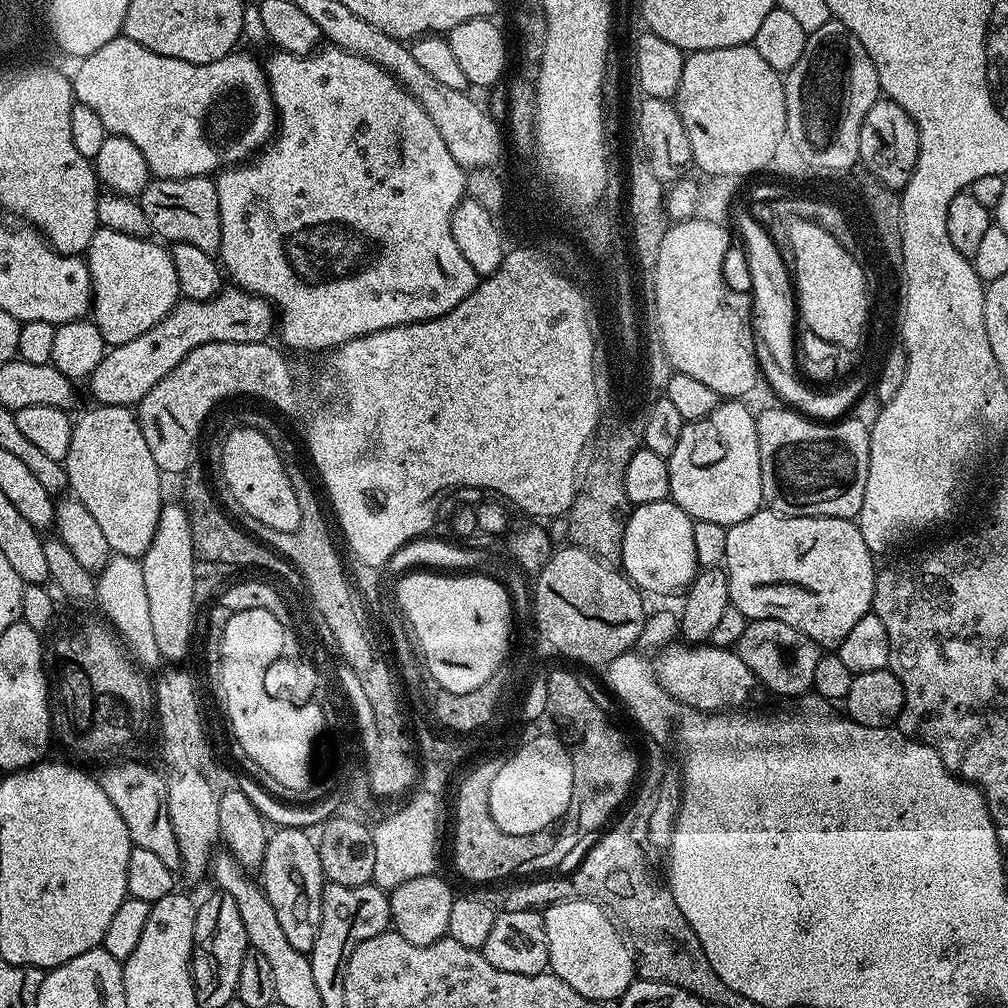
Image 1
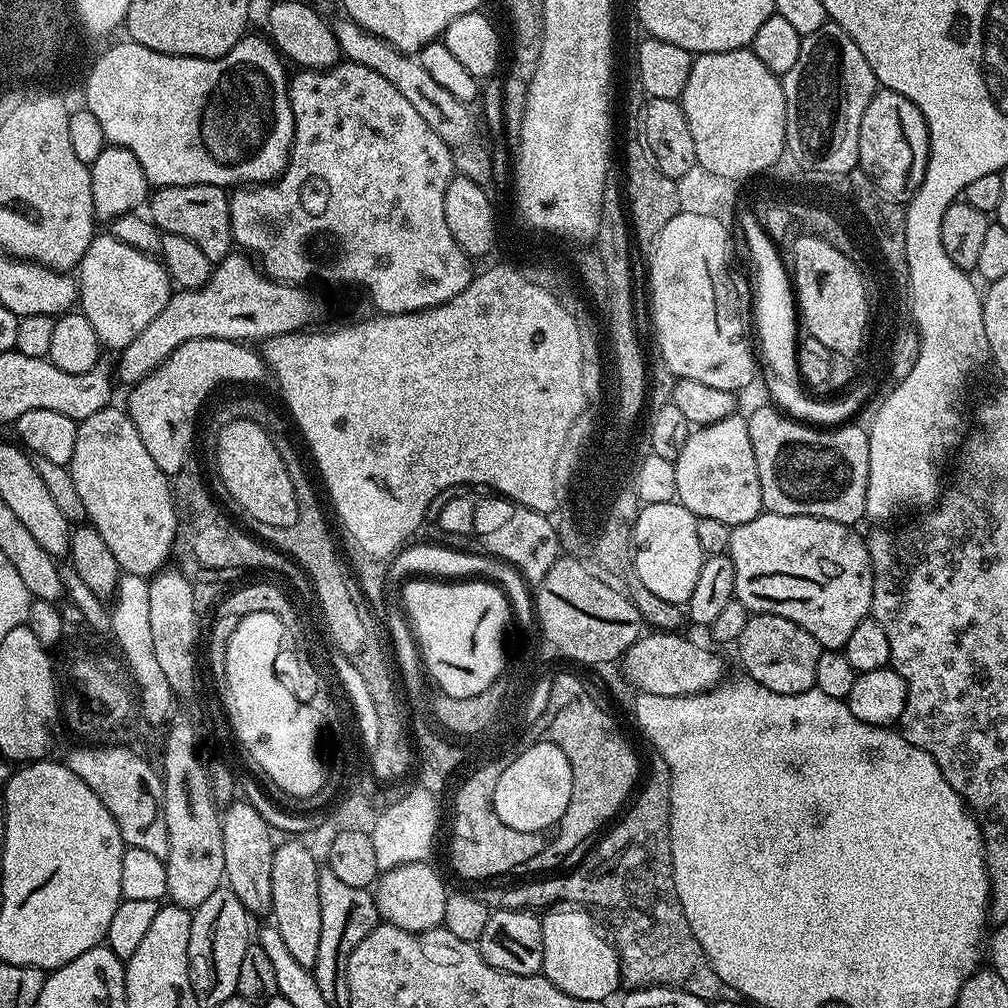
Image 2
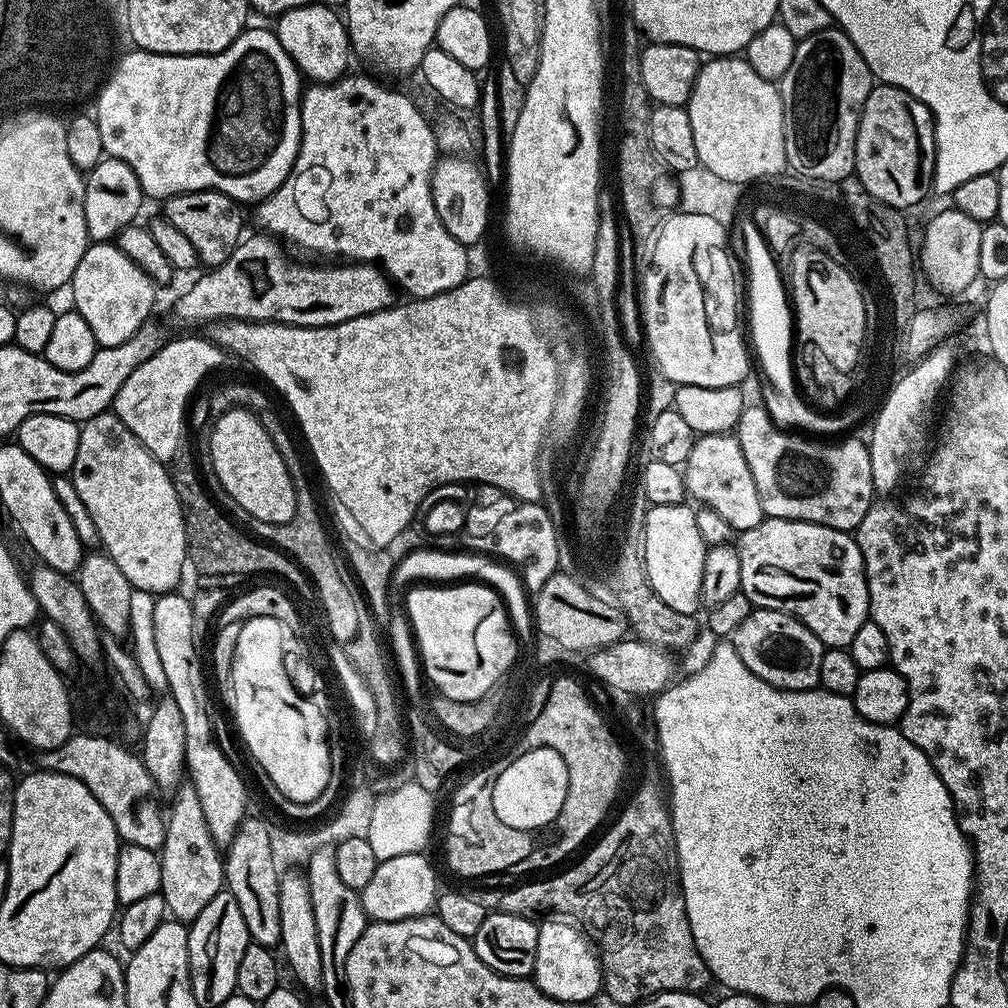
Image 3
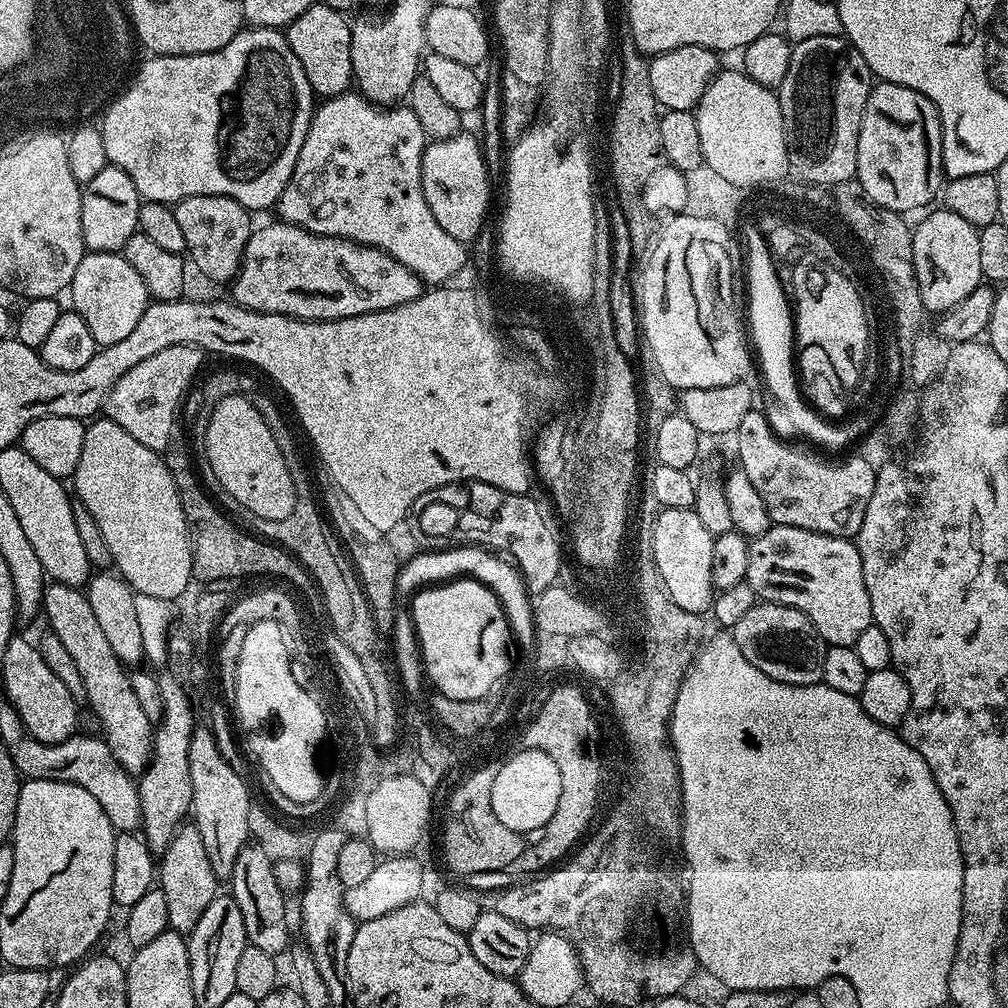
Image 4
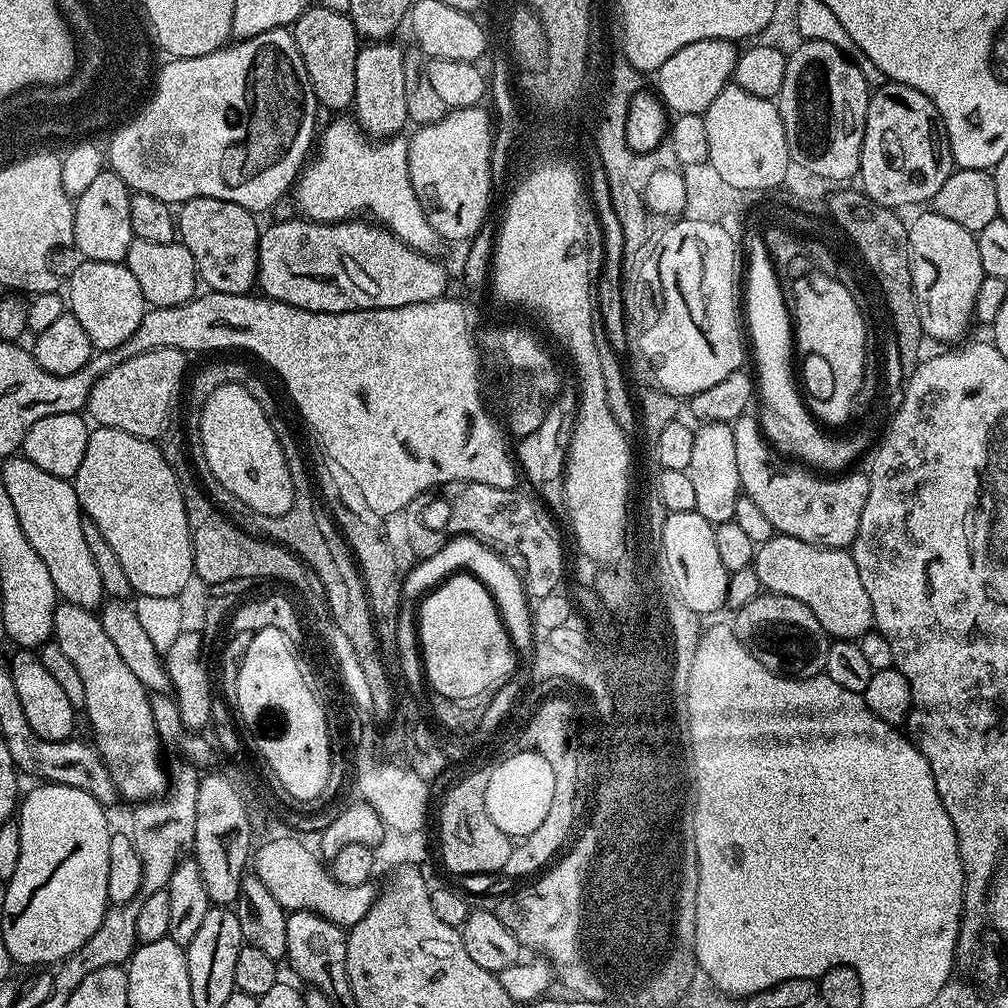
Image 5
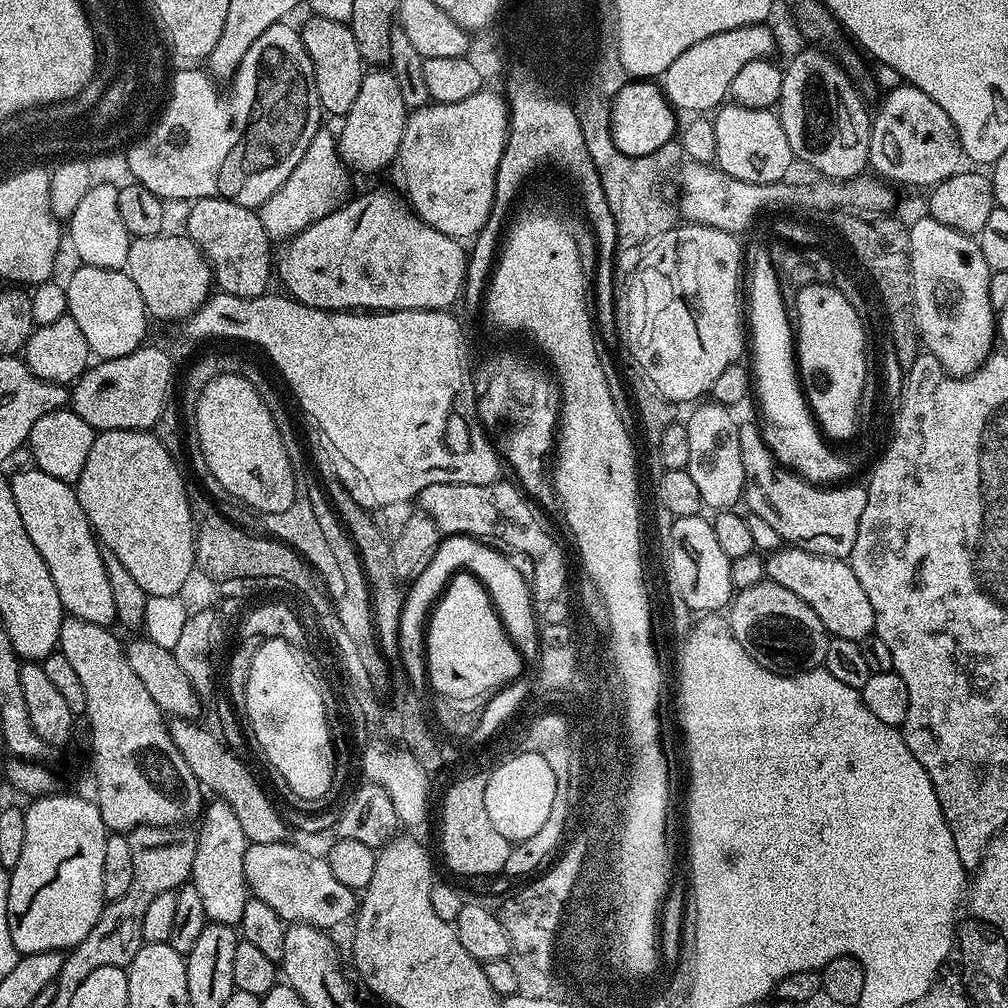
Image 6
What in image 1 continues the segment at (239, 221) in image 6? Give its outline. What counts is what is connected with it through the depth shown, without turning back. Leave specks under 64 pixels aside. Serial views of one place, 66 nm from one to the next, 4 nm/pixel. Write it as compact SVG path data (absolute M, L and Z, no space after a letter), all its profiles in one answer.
M191 176L190 178L149 179L146 190L139 197L146 214L149 229L161 241L181 244L190 242L198 250L216 254L222 242L222 218L218 210L218 190L212 176Z

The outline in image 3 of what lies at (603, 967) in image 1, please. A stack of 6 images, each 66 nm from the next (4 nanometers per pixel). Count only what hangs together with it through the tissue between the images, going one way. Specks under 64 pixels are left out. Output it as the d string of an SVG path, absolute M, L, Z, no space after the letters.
M548 918L545 919L548 921L540 924L538 954L534 954L534 970L531 979L540 987L542 994L546 994L558 1002L570 1002L574 1006L580 1006L587 1000L594 999L596 995L598 997L601 995L604 986L604 969L600 967L600 958L593 941L575 923L569 922L567 919L564 919L565 921L560 919L564 918Z

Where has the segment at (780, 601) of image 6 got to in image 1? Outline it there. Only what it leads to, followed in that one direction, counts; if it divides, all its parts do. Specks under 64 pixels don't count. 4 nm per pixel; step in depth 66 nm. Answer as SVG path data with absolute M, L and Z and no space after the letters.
M749 620L742 638L738 638L734 649L750 666L761 685L780 696L800 698L811 689L814 682L814 670L818 667L818 658L822 654L820 645L815 644L802 630L786 626L786 622L777 620Z

